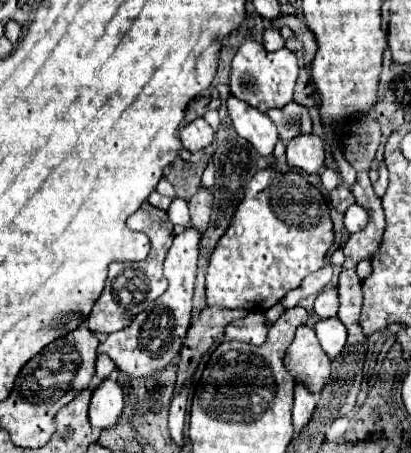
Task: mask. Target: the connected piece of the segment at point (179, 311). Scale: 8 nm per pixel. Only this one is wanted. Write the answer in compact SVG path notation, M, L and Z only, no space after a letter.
M187 226L181 234L175 236L173 246L169 248L169 254L165 258L165 278L169 282L169 288L155 302L153 308L137 314L129 324L129 328L109 334L107 340L99 344L99 352L111 356L117 368L121 368L133 378L149 376L151 372L165 368L179 354L179 348L183 346L191 318L191 298L193 298L193 284L195 284L195 270L199 256L199 240L201 232L195 226Z

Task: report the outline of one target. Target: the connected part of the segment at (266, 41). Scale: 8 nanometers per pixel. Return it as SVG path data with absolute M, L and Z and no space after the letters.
M267 28L267 30L263 32L263 46L265 46L267 52L275 52L275 50L279 50L279 48L283 48L283 44L285 44L285 42L281 40L279 30Z

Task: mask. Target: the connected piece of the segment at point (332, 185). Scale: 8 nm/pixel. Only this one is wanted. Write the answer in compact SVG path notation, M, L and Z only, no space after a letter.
M325 168L325 170L321 172L321 182L323 182L323 188L325 188L327 192L331 192L331 190L337 188L337 184L339 184L339 176L337 176L335 170Z

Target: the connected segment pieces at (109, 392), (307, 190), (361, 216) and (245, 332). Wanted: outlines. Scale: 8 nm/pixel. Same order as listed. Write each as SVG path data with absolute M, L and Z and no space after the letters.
M105 378L91 394L89 404L89 420L95 428L109 428L115 426L119 414L123 410L123 392L121 384Z
M271 168L267 170L259 170L253 180L249 182L247 190L245 190L245 198L241 200L241 204L237 206L237 212L233 216L233 222L229 226L229 230L223 234L223 238L219 240L215 252L211 254L211 262L209 262L209 268L207 268L207 304L209 306L219 306L219 308L241 308L241 310L247 310L247 312L265 312L269 310L271 306L275 306L277 302L281 302L281 298L297 288L303 278L311 272L317 272L321 266L323 266L323 260L325 260L325 254L327 250L331 248L333 244L333 224L331 224L331 216L329 216L329 208L327 208L327 202L325 202L325 196L315 188L311 186L303 176L299 176L297 172L287 172L287 174L279 174Z
M357 202L349 206L349 210L345 212L345 228L349 234L355 234L355 232L361 232L365 226L367 226L367 220L369 220L369 212L365 206L359 206Z
M247 314L245 318L229 324L225 328L227 340L247 342L247 344L263 344L267 336L267 326L263 320L263 314Z

